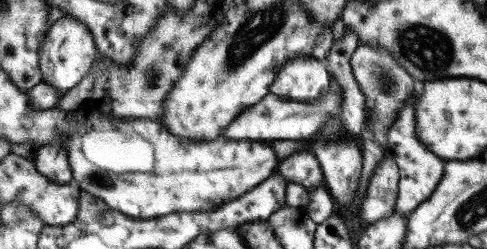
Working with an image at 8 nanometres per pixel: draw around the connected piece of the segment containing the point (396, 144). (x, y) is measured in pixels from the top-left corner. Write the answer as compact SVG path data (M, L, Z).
M419 87L411 96L404 100L400 106L395 120L390 124L386 134L386 151L384 156L395 162L398 168L397 198L394 212L405 217L405 213L411 213L421 202L425 202L435 190L437 182L441 179L443 164L441 158L437 158L433 152L429 152L418 139L415 132L415 103L420 95Z

